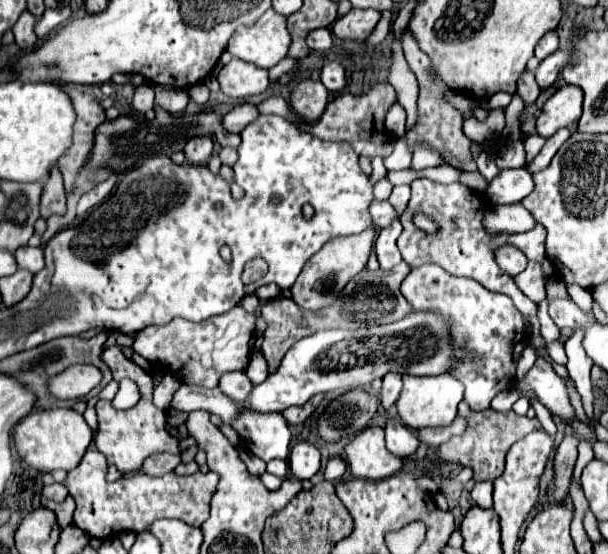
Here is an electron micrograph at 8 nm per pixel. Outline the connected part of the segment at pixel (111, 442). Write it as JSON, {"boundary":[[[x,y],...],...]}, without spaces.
{"boundary":[[[119,345],[105,347],[101,353],[101,359],[109,365],[115,379],[129,377],[131,381],[135,381],[141,391],[141,399],[135,407],[131,407],[127,411],[115,409],[111,405],[111,401],[105,401],[105,399],[97,401],[97,405],[95,405],[97,417],[99,417],[99,429],[97,429],[97,437],[95,437],[97,449],[107,457],[107,461],[111,465],[117,465],[117,469],[123,473],[139,469],[151,453],[157,453],[157,451],[179,453],[179,449],[177,449],[179,441],[173,435],[169,435],[163,425],[163,421],[167,421],[167,413],[153,405],[153,377],[151,377],[151,373],[147,369],[139,367],[137,363],[133,363],[131,359],[127,359]]]}

